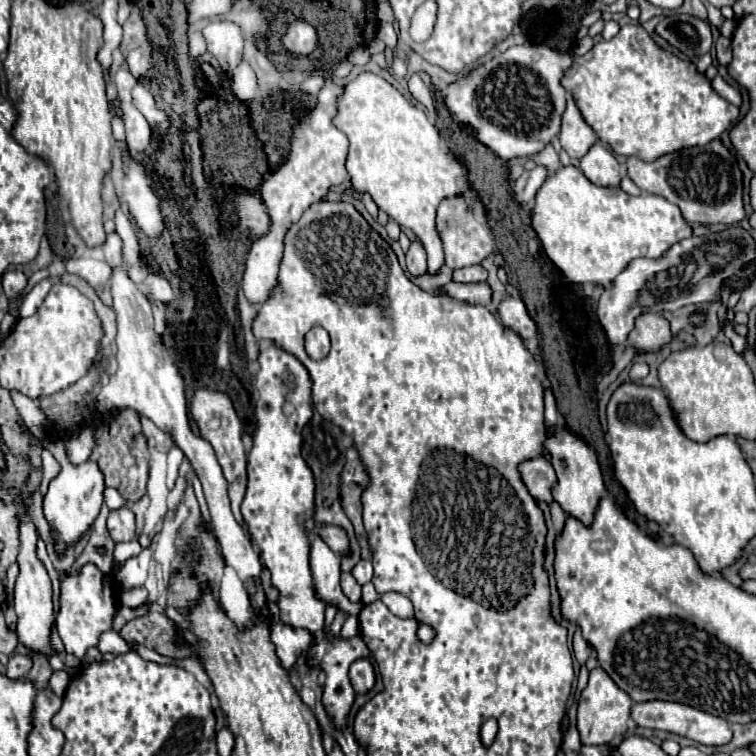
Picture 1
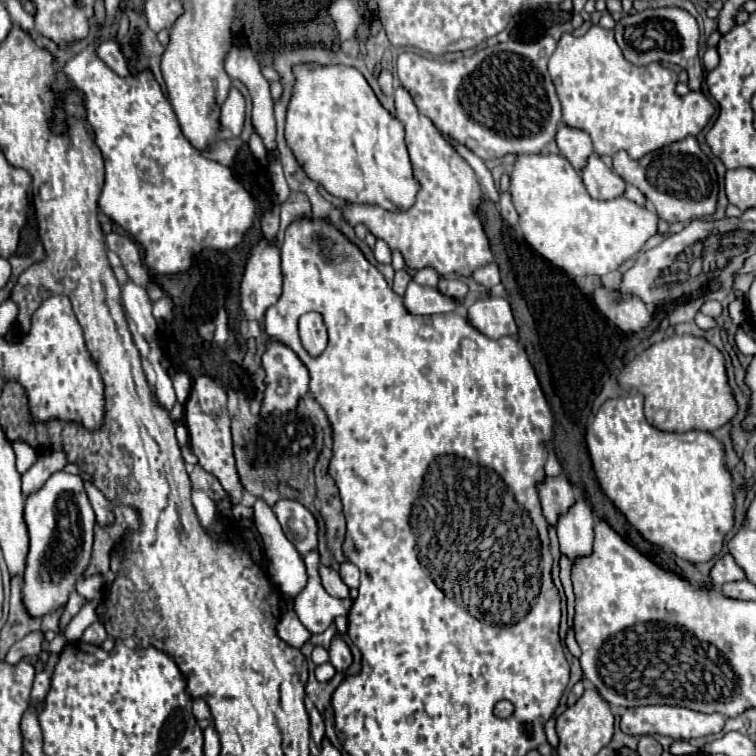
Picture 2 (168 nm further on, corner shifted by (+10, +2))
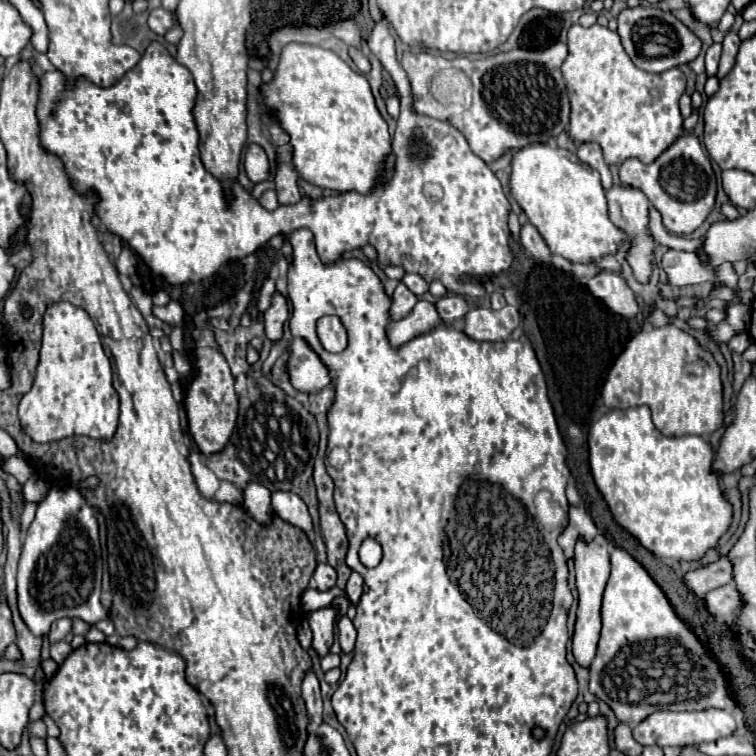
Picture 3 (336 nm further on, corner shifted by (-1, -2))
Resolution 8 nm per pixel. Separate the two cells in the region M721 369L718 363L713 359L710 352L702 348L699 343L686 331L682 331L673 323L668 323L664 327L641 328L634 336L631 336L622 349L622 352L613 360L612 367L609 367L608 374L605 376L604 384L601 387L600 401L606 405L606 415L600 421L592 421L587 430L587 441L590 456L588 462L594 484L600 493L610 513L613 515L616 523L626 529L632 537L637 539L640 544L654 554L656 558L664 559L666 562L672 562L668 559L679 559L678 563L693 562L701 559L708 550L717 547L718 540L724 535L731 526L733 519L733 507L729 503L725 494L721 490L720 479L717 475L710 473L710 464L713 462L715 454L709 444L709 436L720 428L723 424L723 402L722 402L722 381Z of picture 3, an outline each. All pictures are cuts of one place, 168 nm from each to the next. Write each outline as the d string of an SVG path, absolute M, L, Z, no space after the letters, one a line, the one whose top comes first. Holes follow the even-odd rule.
M673 323L664 327L641 328L631 336L622 352L613 360L601 387L600 401L606 405L606 410L625 409L639 405L650 408L654 425L662 435L681 436L698 435L702 438L709 436L723 424L723 402L721 369L710 352L702 348L699 343L686 331L682 331Z
M639 405L625 409L606 410L604 412L606 412L606 415L604 415L600 421L596 421L596 419L594 419L592 424L589 426L589 430L587 430L587 441L590 454L588 462L594 484L602 494L602 498L604 498L604 502L606 503L610 513L612 513L613 519L615 519L616 523L618 523L620 527L626 529L632 537L637 539L637 541L640 542L647 551L654 554L656 558L664 559L666 562L672 562L668 559L679 559L678 563L687 561L693 562L701 559L709 549L711 550L717 547L718 540L720 540L722 535L727 532L733 519L733 507L731 503L726 500L725 494L719 486L719 477L710 473L710 464L713 462L715 452L713 448L710 447L711 445L709 444L709 440L692 434L681 436L662 435L653 423L650 408L648 408L648 406Z

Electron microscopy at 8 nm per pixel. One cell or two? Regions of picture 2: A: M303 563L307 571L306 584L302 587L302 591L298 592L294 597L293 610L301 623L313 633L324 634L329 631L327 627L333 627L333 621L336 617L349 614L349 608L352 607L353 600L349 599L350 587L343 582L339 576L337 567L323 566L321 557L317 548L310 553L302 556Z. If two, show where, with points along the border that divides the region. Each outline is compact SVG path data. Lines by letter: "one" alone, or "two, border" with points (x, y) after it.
A: two, border (321, 563), (318, 573), (322, 586), (332, 596), (348, 599)

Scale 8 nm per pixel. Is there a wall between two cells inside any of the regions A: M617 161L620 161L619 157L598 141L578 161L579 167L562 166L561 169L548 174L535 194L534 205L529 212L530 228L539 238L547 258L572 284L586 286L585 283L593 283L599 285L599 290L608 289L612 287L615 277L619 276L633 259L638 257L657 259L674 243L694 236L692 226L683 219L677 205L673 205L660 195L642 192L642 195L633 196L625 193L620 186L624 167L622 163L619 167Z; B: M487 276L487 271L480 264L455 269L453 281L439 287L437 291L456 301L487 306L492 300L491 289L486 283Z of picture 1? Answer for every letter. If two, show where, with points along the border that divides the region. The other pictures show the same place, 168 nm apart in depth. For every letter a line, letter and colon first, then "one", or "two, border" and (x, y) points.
A: two, border (579, 166), (580, 170), (595, 184), (599, 186), (619, 186)
B: two, border (453, 281), (465, 283), (485, 282)

